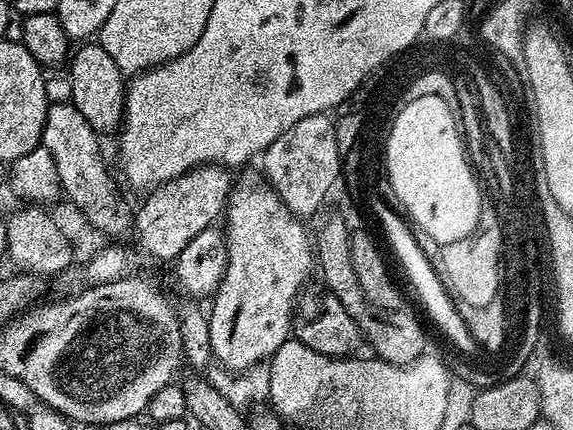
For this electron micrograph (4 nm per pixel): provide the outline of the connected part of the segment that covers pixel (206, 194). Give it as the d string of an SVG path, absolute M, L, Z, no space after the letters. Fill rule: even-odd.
M207 164L199 166L193 170L189 170L187 174L180 175L179 178L173 178L171 182L164 186L151 191L145 195L146 203L136 210L133 229L138 234L138 246L150 258L159 258L162 262L173 263L180 256L180 252L184 252L184 248L188 248L188 244L196 236L200 236L200 232L211 229L215 225L214 222L223 217L224 211L228 205L228 199L232 189L231 171L223 168L218 164Z

